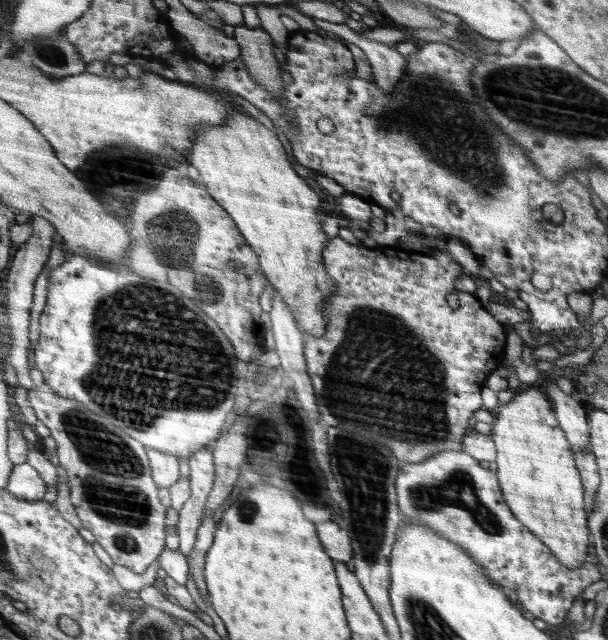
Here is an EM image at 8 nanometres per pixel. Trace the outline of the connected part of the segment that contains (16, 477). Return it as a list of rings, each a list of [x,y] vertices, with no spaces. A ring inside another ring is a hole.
[[[24,463],[15,466],[7,489],[24,500],[36,501],[44,500],[49,491],[49,484],[35,466]]]

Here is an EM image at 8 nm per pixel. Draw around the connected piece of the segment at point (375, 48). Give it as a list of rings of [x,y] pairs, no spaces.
[[[320,18],[315,19],[314,24],[318,28],[334,33],[361,48],[371,64],[375,83],[379,84],[384,92],[390,94],[394,91],[394,86],[403,78],[407,65],[402,52],[399,53],[397,50],[391,49],[388,44],[360,37],[347,24],[334,24],[334,22]]]

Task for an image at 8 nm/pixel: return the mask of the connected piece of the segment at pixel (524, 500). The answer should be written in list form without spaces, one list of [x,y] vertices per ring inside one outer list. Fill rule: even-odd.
[[[537,386],[517,390],[508,404],[501,406],[492,422],[491,437],[498,450],[495,458],[500,480],[504,480],[504,496],[512,504],[512,512],[568,564],[568,569],[578,569],[584,564],[588,552],[588,528],[584,510],[584,490],[580,482],[575,453],[566,442],[564,432],[558,428],[552,406],[544,392]]]

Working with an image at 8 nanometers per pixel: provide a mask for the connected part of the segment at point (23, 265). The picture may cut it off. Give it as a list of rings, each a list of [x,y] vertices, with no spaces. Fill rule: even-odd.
[[[34,215],[33,226],[36,234],[33,239],[28,239],[27,243],[23,245],[18,251],[13,260],[11,271],[7,278],[6,285],[8,293],[5,297],[6,319],[9,328],[9,361],[14,368],[16,368],[19,384],[24,388],[33,389],[36,384],[32,380],[33,367],[33,349],[30,344],[30,320],[32,320],[32,304],[34,304],[34,292],[36,292],[36,282],[40,278],[40,274],[44,272],[50,254],[52,254],[52,247],[56,246],[54,236],[56,236],[56,224],[52,224],[47,218]]]

